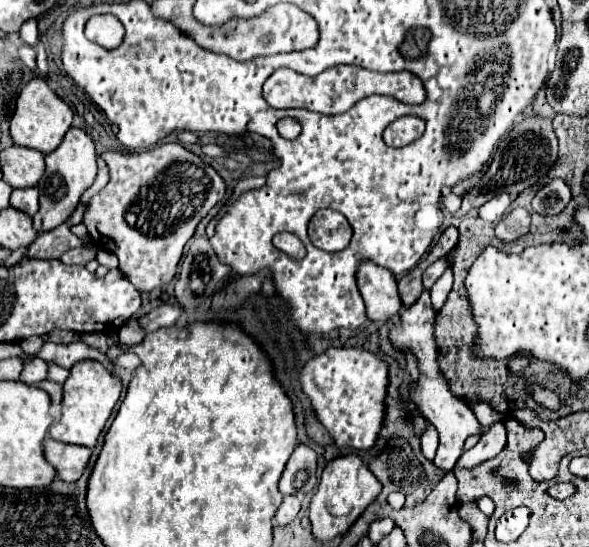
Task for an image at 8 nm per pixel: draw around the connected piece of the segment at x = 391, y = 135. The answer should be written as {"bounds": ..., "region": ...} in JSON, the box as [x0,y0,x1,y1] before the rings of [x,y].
{"bounds":[383,115,424,148],"region":[[[404,115],[390,123],[383,132],[384,142],[393,148],[404,147],[424,133],[424,119],[414,115]]]}

